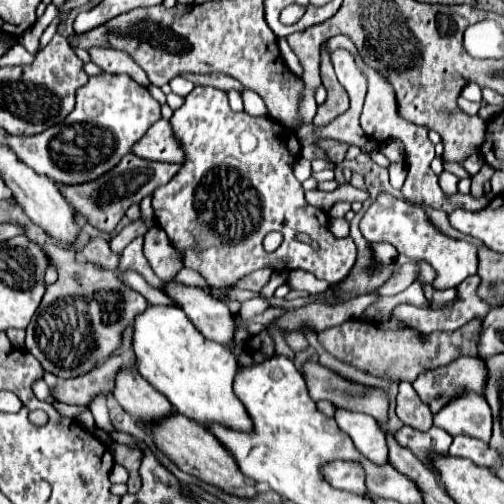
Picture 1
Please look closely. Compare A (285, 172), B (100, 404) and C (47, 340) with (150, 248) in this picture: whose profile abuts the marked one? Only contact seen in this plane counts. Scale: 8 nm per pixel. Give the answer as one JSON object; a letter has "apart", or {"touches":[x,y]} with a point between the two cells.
{"A":{"touches":[170,243]},"B":"apart","C":{"touches":[149,262]}}

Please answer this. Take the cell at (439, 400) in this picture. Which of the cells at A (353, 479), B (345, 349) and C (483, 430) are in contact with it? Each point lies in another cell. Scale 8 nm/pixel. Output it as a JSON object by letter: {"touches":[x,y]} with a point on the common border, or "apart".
{"A":"apart","B":{"touches":[444,365]},"C":{"touches":[458,396]}}

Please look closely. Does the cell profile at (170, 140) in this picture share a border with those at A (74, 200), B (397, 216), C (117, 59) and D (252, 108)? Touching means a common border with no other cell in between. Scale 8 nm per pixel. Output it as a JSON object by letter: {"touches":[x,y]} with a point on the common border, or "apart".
{"A":{"touches":[153,160]},"B":"apart","C":"apart","D":"apart"}

